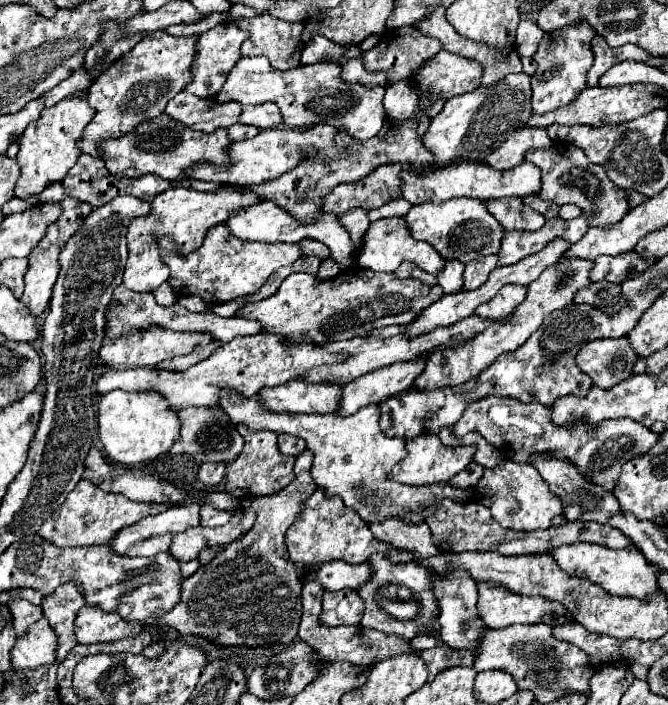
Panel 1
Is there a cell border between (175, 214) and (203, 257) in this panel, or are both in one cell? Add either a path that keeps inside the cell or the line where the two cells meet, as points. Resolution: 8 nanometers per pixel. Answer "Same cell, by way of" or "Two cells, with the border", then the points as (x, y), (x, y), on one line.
Two cells, with the border (160, 242), (162, 239), (171, 242), (176, 247), (176, 250), (178, 250), (178, 254), (187, 256), (201, 247), (207, 231), (215, 225)

